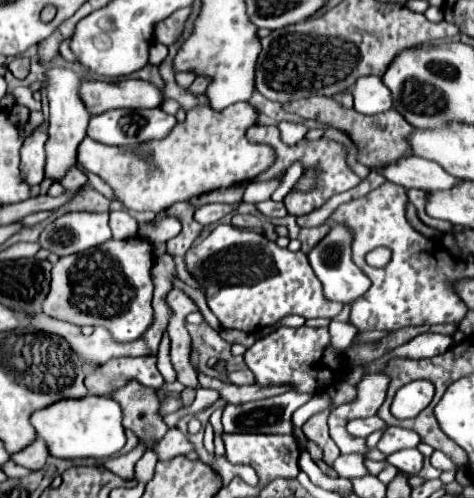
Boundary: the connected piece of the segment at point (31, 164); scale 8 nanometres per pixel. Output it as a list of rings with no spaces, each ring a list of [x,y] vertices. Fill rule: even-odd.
[[[45,131],[31,133],[21,147],[21,175],[27,185],[39,185],[43,181],[43,169],[45,169]]]

